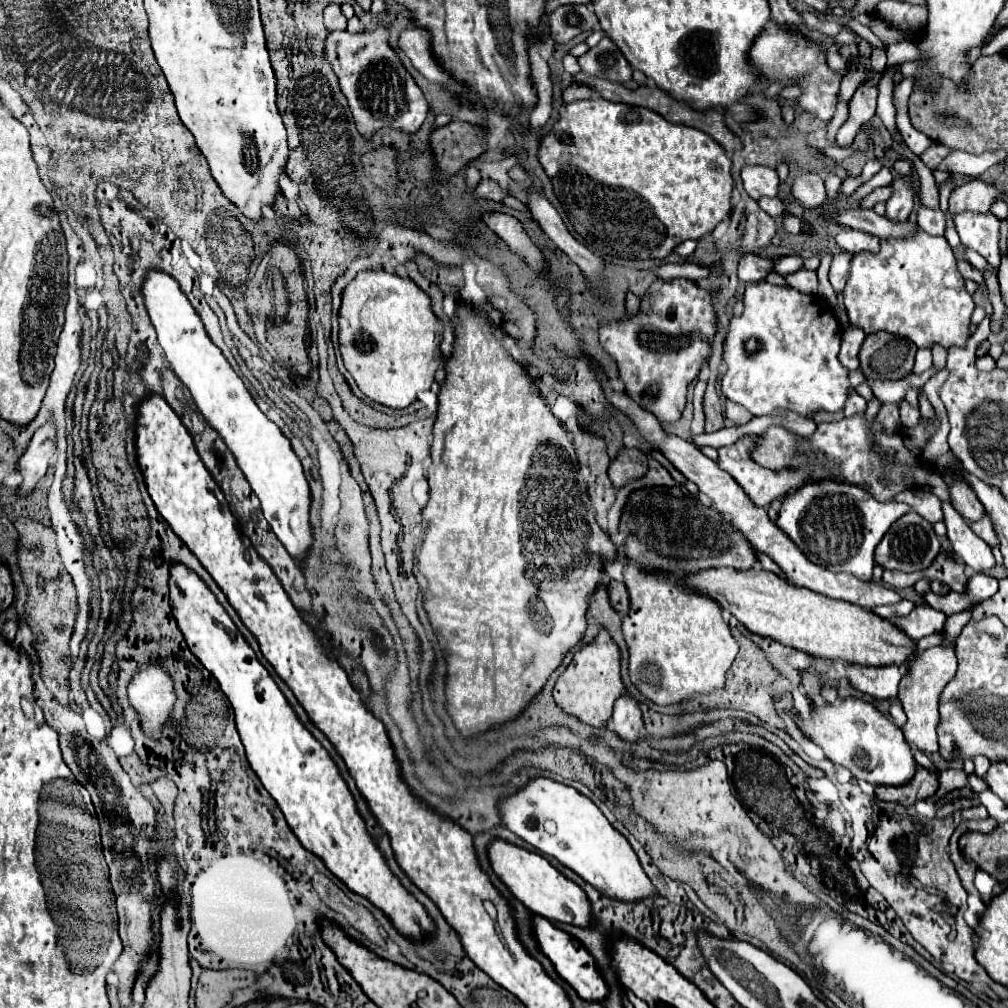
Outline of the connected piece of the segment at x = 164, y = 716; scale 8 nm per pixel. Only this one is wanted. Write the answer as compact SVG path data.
M155 659L145 669L137 671L131 677L131 681L127 685L127 695L129 695L131 707L135 709L135 713L139 717L143 733L153 741L161 741L163 729L167 727L167 723L171 719L173 705L175 705L175 699L177 699L175 697L175 679L173 679L173 675L165 669L165 665L159 659Z

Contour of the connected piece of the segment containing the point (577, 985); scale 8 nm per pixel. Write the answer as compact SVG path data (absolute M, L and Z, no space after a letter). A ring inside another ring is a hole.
M531 915L531 925L533 925L533 933L535 939L539 943L539 949L543 951L543 955L553 963L555 971L559 973L561 979L565 979L577 993L581 999L599 999L603 1001L607 995L607 985L601 979L599 971L595 969L595 961L593 957L587 953L587 949L569 933L561 931L559 927L555 927L549 919L541 917L541 915Z

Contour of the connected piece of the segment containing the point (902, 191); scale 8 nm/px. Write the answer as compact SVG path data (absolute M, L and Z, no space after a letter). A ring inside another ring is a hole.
M897 179L893 181L893 197L887 201L885 217L891 219L893 223L905 223L913 211L913 189L909 181Z

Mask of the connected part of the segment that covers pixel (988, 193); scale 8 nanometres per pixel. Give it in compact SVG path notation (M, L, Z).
M981 179L969 181L961 187L955 187L949 197L949 215L955 217L963 211L971 213L987 213L991 203L995 199L1001 199L1001 193L997 193L995 187L985 185Z

